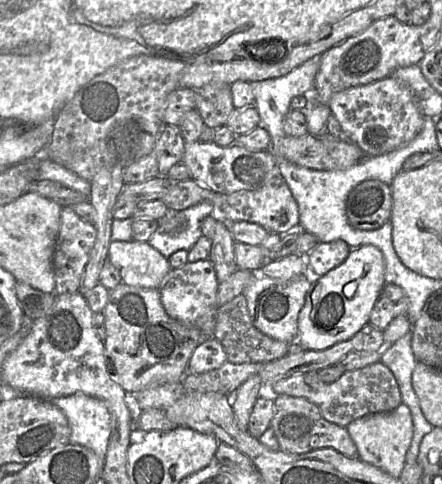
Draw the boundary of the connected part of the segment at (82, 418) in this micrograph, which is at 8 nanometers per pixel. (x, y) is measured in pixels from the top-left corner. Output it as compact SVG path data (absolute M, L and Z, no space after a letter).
M82 392L48 400L67 417L70 443L91 449L104 461L111 434L111 416L105 403Z

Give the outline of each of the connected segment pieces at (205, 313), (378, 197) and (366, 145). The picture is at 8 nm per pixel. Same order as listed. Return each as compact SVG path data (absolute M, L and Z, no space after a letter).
M205 259L171 269L159 287L159 292L166 313L183 324L199 328L204 341L214 335L218 286L213 263Z
M370 179L356 185L346 201L349 223L359 230L375 230L390 220L391 187L380 180Z
M394 76L337 92L328 106L341 125L342 138L356 144L365 157L380 156L407 145L420 132L425 119L410 88Z

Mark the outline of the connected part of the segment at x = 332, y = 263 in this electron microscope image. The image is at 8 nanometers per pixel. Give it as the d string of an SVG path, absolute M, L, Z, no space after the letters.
M343 240L319 242L307 255L309 274L323 276L341 265L352 248Z

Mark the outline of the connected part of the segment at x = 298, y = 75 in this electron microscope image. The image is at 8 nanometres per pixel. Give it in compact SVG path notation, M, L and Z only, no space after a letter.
M316 55L284 76L250 82L254 93L254 106L259 112L261 125L267 129L273 143L278 143L280 139L286 136L284 121L291 109L291 100L298 95L312 94L320 60L321 55Z

